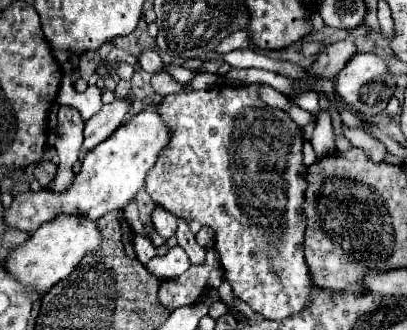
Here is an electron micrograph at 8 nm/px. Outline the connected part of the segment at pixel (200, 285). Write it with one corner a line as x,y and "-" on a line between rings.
207,250
205,260
201,264
193,264
187,272
173,280
163,280
159,286
159,304
165,306
169,312
181,306
193,306
201,302
203,296
209,294
209,276
217,270
217,252

